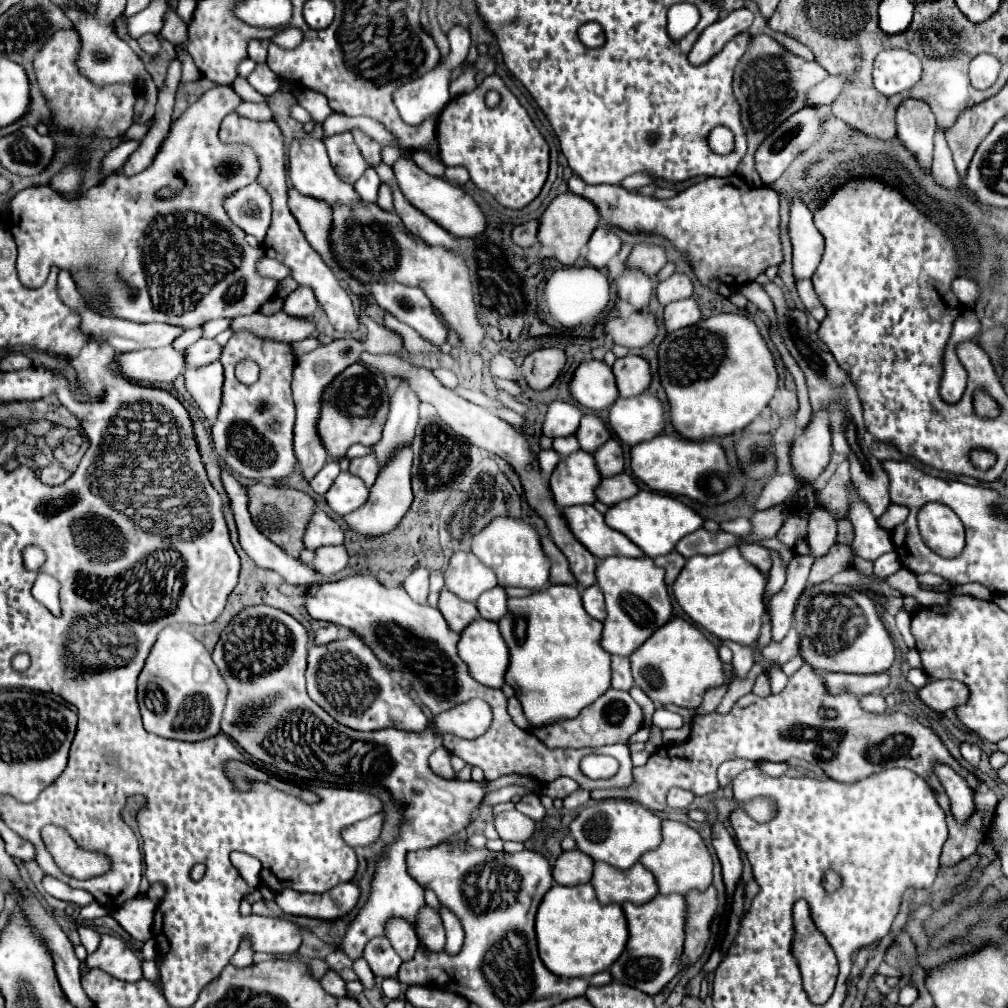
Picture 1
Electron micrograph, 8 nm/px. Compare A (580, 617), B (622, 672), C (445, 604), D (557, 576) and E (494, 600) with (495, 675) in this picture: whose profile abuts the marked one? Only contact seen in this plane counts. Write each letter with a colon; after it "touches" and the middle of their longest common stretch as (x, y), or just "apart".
A: touches (507, 647)
B: apart
C: touches (470, 623)
D: apart
E: touches (489, 619)

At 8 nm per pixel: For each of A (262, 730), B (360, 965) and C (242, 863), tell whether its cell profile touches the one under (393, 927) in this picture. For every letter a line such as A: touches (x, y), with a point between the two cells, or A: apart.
A: touches (398, 918)
B: apart
C: apart

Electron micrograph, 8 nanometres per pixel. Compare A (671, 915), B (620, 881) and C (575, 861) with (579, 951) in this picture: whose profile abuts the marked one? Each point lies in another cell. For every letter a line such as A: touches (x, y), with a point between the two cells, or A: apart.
A: touches (628, 936)
B: touches (598, 899)
C: touches (572, 885)

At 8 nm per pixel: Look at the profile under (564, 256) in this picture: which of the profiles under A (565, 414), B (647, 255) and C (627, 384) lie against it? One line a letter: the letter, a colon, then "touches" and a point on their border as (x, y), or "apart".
A: apart
B: apart
C: apart

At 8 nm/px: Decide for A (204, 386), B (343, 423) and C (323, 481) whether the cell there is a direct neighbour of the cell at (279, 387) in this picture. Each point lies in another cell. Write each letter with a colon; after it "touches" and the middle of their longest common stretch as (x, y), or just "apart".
A: touches (222, 389)
B: apart
C: apart

